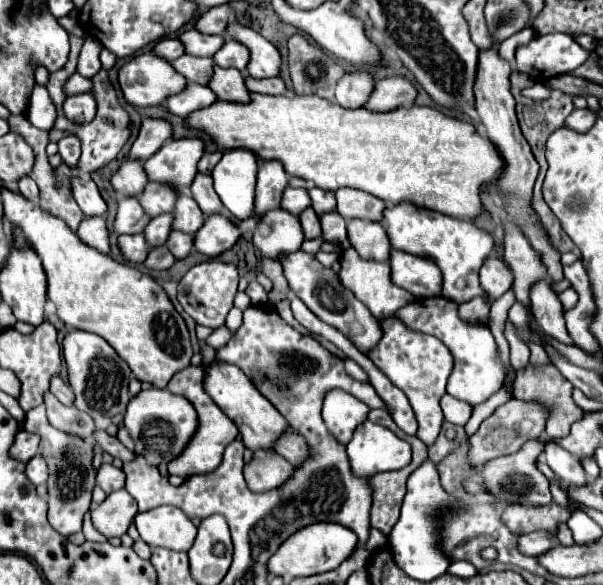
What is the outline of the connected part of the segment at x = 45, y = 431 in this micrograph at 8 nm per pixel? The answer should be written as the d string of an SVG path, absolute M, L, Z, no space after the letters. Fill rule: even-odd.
M40 405L26 413L24 429L42 437L40 455L46 459L50 477L48 477L48 521L60 535L72 535L82 531L82 517L90 509L92 489L94 489L94 471L92 471L92 441L82 441L78 437L68 437L62 431L54 429L46 419L46 407Z

